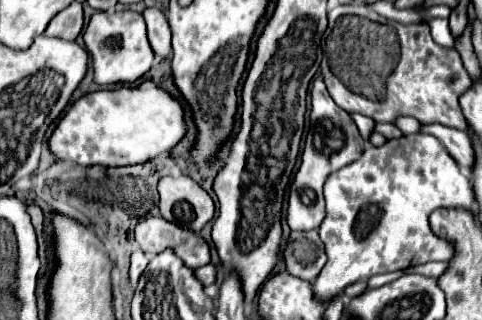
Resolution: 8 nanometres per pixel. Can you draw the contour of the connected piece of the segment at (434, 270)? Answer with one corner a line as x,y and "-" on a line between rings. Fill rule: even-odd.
429,262
429,264
423,264
423,266
413,266
413,268
407,268
405,272
415,272
415,274
425,274
425,276
435,276
439,278
439,274
443,274
447,270
449,264
445,262

